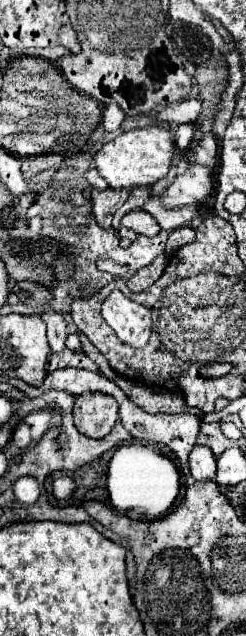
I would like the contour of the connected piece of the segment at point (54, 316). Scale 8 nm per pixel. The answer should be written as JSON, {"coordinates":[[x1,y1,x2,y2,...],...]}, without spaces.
{"coordinates":[[46,310,40,314,40,318,46,322,48,326,48,342,52,352,62,352,64,350,64,342,66,342,66,320,60,312,56,310]]}

